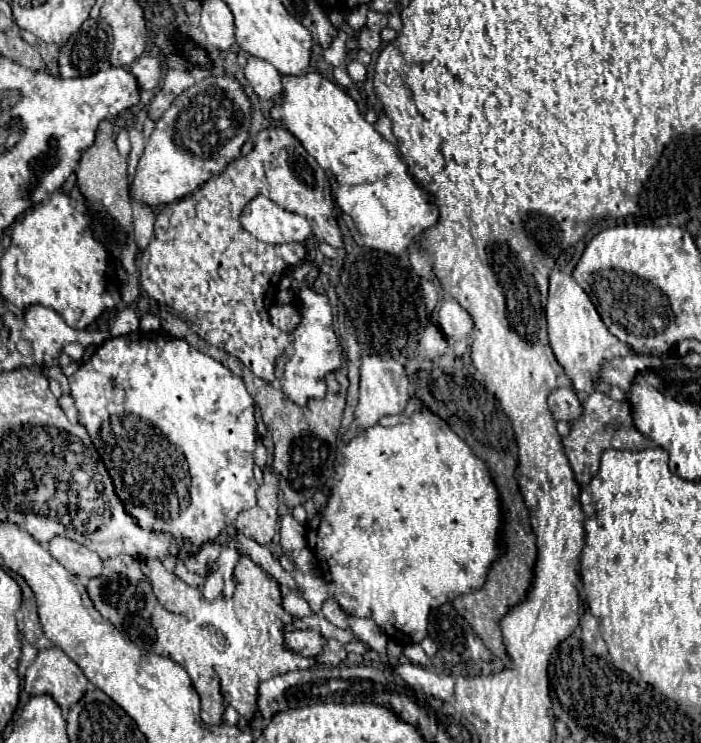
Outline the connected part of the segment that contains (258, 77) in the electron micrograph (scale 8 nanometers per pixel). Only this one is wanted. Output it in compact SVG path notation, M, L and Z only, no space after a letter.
M247 57L243 73L245 73L245 79L249 81L249 85L253 87L253 91L261 99L273 101L281 95L281 75L271 63L267 63L259 57Z

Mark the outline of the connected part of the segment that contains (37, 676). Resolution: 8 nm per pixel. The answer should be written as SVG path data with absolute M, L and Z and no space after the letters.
M57 647L39 651L37 659L27 669L23 689L33 695L51 695L61 707L63 717L69 707L81 699L87 689L83 671Z

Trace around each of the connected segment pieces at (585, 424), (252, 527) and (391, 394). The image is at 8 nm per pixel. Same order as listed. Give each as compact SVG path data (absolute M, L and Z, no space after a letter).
M595 391L589 397L585 397L581 405L583 405L581 419L575 419L573 423L569 423L569 435L563 437L563 449L575 473L577 483L585 487L591 479L591 467L599 463L599 455L605 449L633 449L637 443L641 445L645 439L635 429L631 419L631 407L625 401L613 403L615 409L611 409L611 401L605 401L605 395Z
M263 471L263 483L257 489L257 505L253 509L241 511L237 519L237 529L257 541L259 545L271 543L277 529L277 477L271 471Z
M361 355L359 367L359 403L355 409L355 417L359 427L367 429L375 425L383 415L397 415L405 409L407 399L399 393L397 387L407 387L409 379L405 375L405 367L395 361L393 357L379 357L379 355Z

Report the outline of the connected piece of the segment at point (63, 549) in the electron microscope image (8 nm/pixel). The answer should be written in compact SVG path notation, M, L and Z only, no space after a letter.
M53 537L49 541L49 553L57 559L69 573L77 575L79 579L91 579L101 575L101 559L97 553L89 551L87 547L67 539L67 537Z

